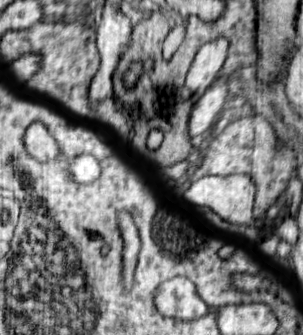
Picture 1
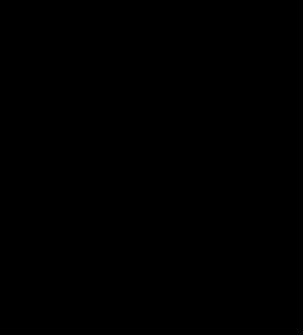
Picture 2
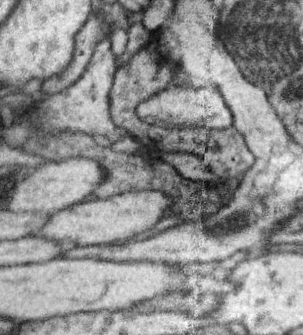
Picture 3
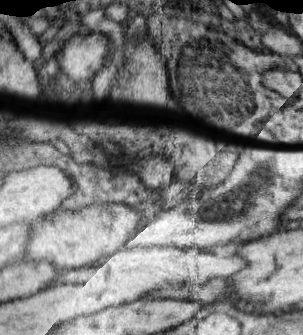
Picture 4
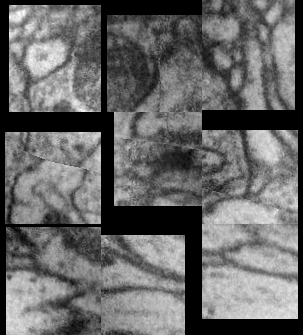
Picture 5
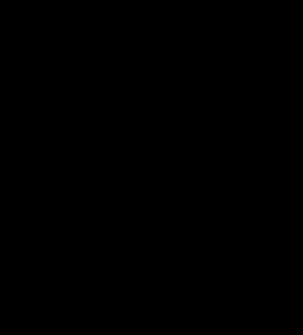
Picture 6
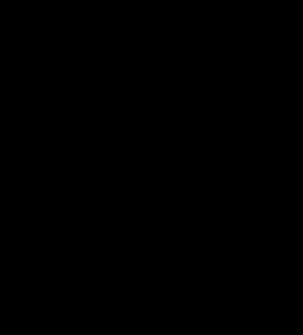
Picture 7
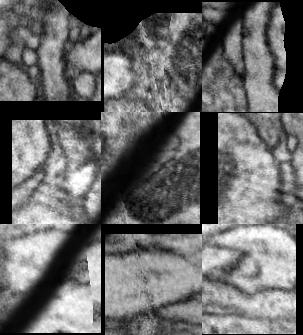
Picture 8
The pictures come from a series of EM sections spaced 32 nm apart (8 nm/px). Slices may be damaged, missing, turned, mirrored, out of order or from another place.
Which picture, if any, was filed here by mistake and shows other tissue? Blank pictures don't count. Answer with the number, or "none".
1

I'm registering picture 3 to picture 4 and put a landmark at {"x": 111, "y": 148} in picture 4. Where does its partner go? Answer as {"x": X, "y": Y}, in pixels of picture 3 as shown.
{"x": 149, "y": 143}

